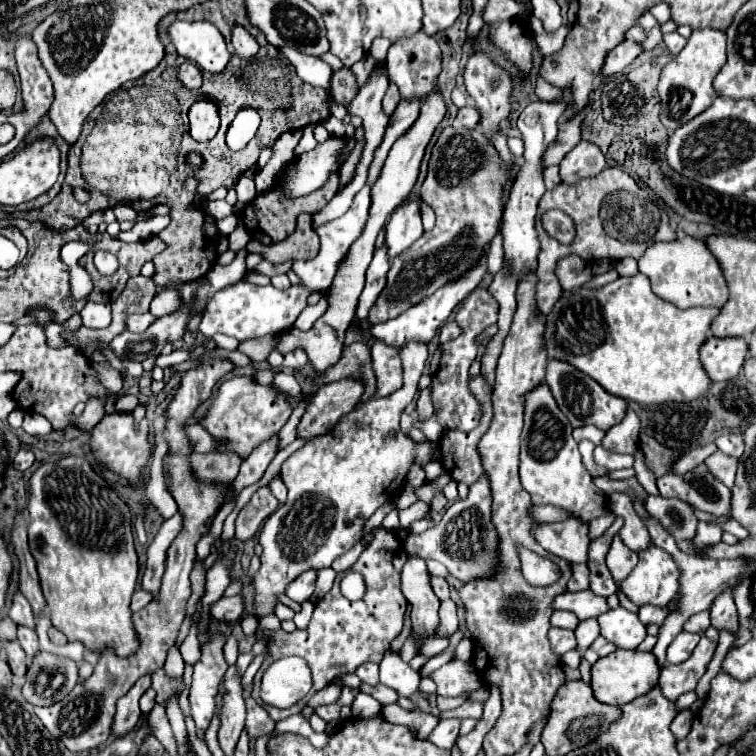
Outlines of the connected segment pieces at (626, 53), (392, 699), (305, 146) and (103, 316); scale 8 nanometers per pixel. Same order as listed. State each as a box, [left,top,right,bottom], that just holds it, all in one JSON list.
[[601,40,643,78],[360,683,398,705],[294,125,318,157],[81,302,111,328]]

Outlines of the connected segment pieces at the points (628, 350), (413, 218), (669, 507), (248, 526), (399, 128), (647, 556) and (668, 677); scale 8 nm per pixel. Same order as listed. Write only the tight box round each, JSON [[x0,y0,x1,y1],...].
[[545,274,719,406],[385,200,423,260],[643,494,697,540],[235,486,279,540],[367,98,419,184],[617,544,681,606],[659,638,717,702]]

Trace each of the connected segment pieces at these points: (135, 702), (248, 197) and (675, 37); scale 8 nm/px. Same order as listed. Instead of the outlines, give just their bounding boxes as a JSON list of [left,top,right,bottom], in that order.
[[111,676,151,736],[235,176,257,202],[663,32,687,56]]

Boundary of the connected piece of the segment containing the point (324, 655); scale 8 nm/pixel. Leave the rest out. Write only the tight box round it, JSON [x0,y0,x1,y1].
[253,528,407,722]

